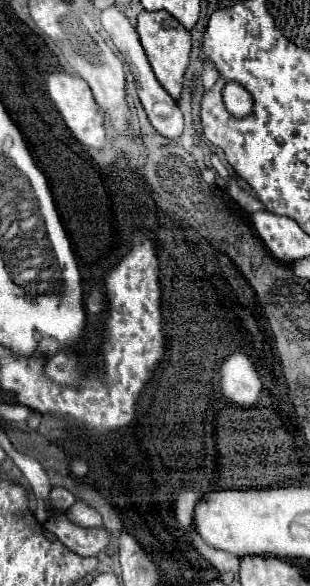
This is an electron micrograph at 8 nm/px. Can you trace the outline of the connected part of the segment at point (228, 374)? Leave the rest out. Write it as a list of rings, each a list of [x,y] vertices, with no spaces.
[[[229,353],[219,365],[221,395],[239,407],[253,407],[261,395],[261,379],[247,355]]]

